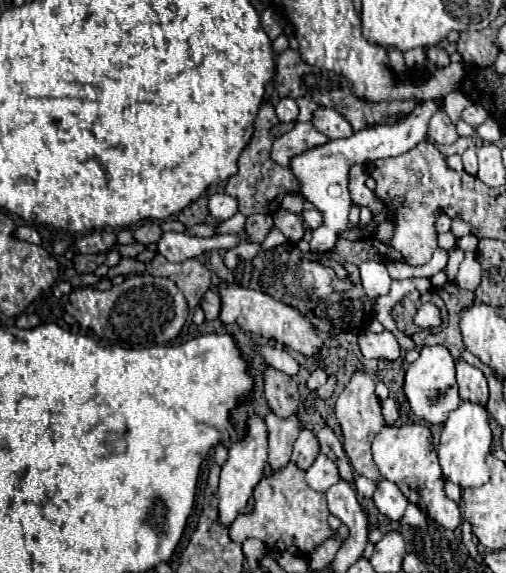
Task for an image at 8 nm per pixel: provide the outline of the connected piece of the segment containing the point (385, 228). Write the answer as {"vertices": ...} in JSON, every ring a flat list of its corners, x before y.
{"vertices":[[384,221,384,223,380,223,378,229,376,229,376,239,378,239,378,241,384,241,384,243,388,245,388,241,392,239,392,229,394,229,392,221]]}

